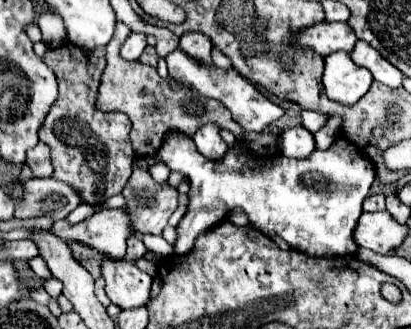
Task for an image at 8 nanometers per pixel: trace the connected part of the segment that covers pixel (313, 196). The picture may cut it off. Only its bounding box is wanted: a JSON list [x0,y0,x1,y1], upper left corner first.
[157,132,375,258]

